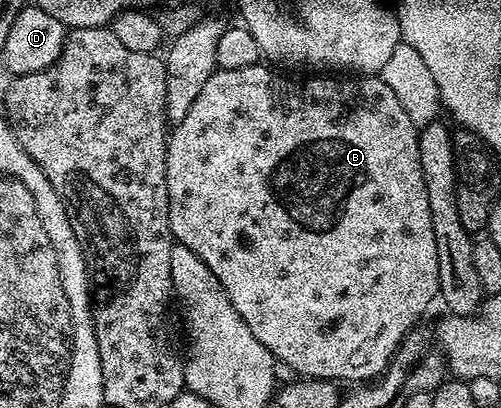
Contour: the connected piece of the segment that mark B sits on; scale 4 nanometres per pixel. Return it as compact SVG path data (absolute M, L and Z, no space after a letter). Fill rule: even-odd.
M259 63L252 67L218 69L215 71L208 81L204 83L204 87L200 90L200 95L197 95L196 101L192 103L192 107L189 108L184 119L180 119L173 126L166 143L166 178L168 179L168 203L170 204L170 235L177 244L196 251L196 255L200 255L200 259L204 259L204 263L210 268L212 275L216 275L216 279L224 287L224 291L228 295L232 307L236 307L240 319L244 319L244 323L248 323L248 331L252 331L252 335L256 335L256 339L260 339L260 343L264 343L264 347L274 356L274 360L285 361L287 370L293 371L303 378L318 378L335 383L343 383L342 381L366 383L371 379L377 378L386 369L393 359L394 353L397 351L401 341L406 337L406 333L419 324L420 319L418 319L418 316L433 301L436 301L436 298L439 296L436 238L432 231L432 216L428 207L428 192L424 185L424 174L420 167L420 147L418 146L420 129L419 126L412 123L412 119L408 119L408 111L404 111L404 106L400 104L400 99L396 99L392 87L388 87L388 83L384 83L381 76L310 75L314 77L306 77L303 81L293 81L290 77L281 77L280 74L273 73L269 69L271 66L269 64L266 64L266 66L265 64Z

